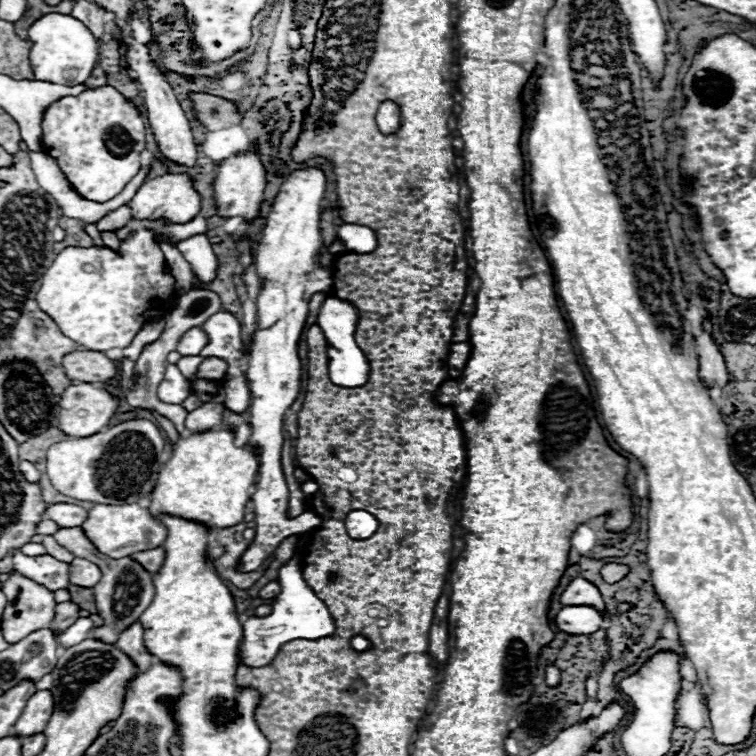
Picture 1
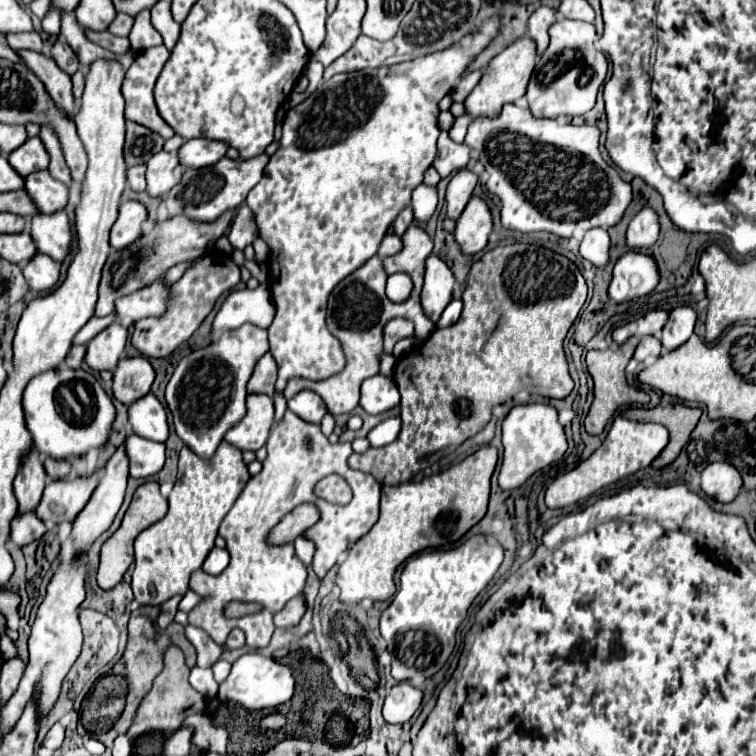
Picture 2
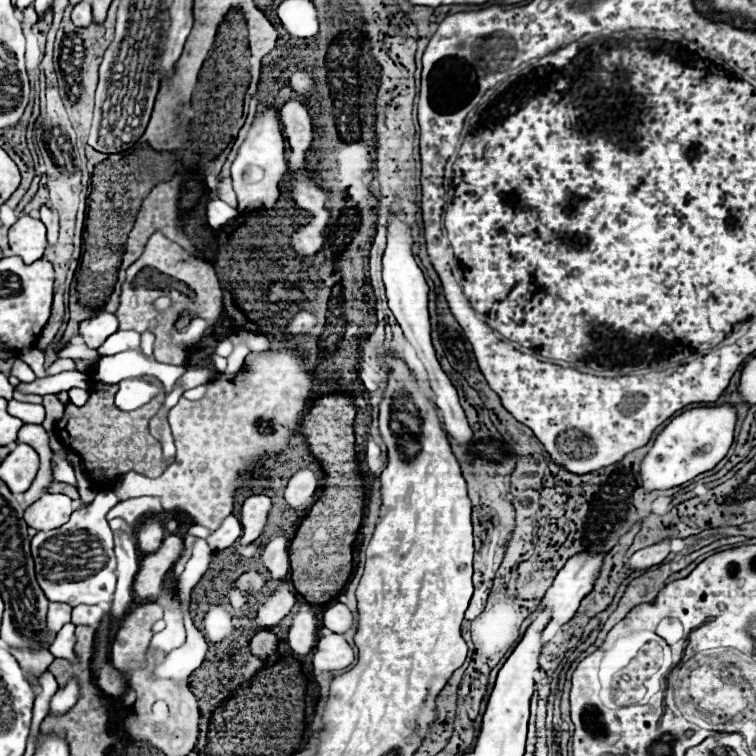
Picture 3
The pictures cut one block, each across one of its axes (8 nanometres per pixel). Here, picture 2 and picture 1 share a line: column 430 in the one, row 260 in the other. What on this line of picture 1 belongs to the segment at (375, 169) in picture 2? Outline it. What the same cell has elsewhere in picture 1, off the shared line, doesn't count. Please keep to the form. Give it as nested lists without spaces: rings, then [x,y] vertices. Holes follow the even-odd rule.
[[[140,230],[132,234],[126,242],[120,244],[120,252],[112,252],[110,248],[64,248],[52,266],[46,270],[42,278],[42,286],[36,294],[36,302],[42,312],[46,312],[64,336],[80,344],[86,350],[110,350],[110,348],[126,348],[136,332],[142,328],[146,318],[160,318],[170,304],[176,300],[174,294],[174,278],[164,268],[164,254],[154,244],[152,234],[148,230]]]

